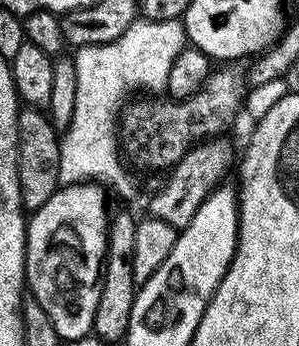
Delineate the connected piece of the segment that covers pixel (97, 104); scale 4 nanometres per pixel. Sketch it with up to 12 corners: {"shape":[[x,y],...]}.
{"shape":[[139,17],[75,50],[59,186],[99,181],[145,202],[122,165],[132,91],[165,90],[181,18]]}

